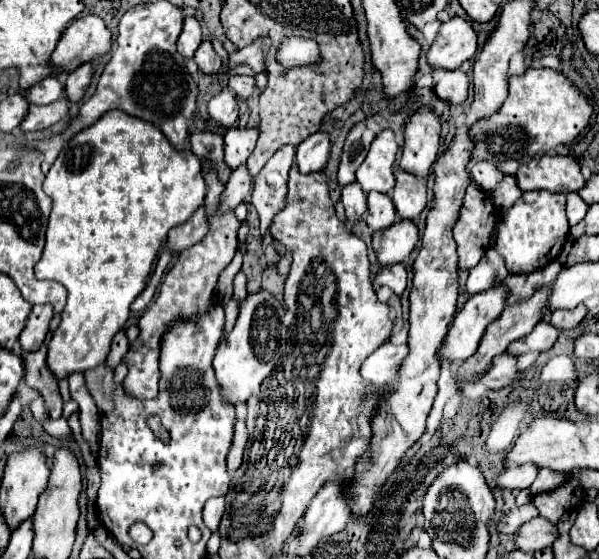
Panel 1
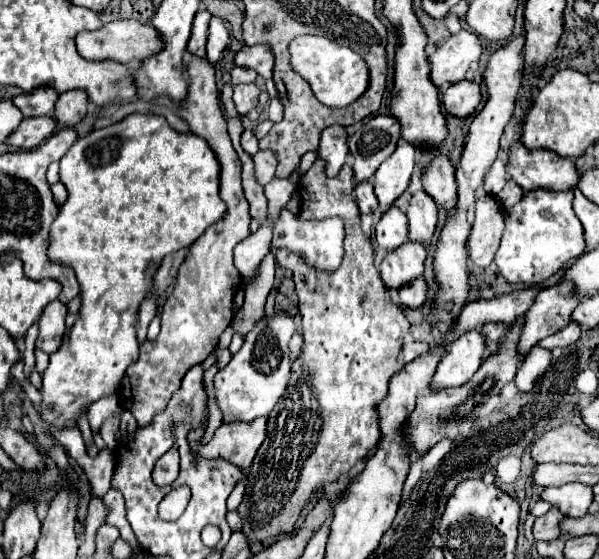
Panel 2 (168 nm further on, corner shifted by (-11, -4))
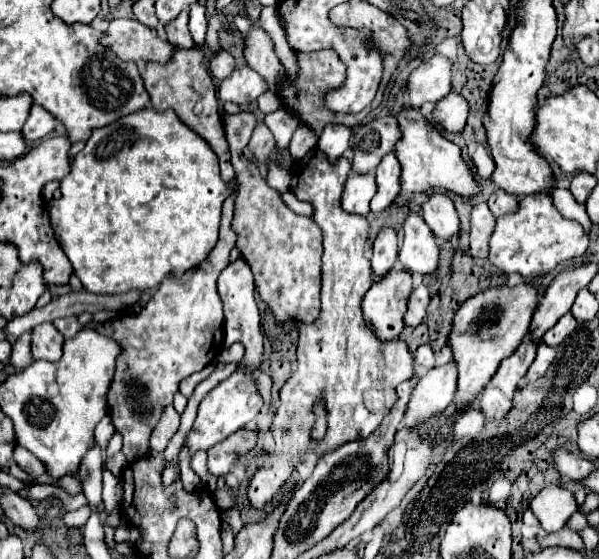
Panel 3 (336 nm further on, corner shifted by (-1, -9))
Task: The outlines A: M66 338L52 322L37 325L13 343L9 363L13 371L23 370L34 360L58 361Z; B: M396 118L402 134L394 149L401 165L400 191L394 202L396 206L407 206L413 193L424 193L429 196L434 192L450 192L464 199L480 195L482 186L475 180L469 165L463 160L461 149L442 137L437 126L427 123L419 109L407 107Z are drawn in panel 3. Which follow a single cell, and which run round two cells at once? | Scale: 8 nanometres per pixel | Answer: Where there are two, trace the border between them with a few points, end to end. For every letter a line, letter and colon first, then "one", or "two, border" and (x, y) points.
A: two, border (30, 332), (30, 350), (33, 360)
B: one

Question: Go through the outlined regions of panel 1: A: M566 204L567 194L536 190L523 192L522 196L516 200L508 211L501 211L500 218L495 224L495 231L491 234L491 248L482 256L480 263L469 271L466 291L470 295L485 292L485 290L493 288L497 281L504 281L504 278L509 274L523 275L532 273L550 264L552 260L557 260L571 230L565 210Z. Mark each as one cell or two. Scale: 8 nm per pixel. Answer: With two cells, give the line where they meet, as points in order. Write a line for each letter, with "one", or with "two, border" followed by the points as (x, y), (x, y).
A: two, border (491, 246), (503, 259), (505, 268), (509, 273)

